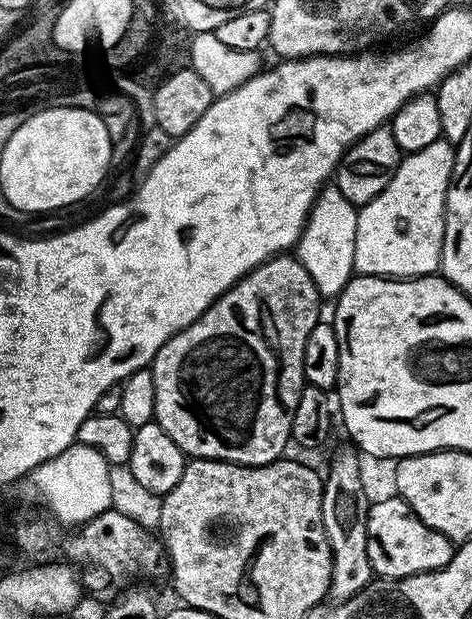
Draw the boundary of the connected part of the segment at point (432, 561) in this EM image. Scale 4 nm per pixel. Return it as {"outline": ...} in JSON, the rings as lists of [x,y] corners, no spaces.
{"outline":[[[396,496],[382,503],[370,506],[366,516],[366,534],[368,535],[368,559],[379,578],[407,577],[436,571],[452,559],[456,545],[440,531],[432,531],[408,503]]]}

